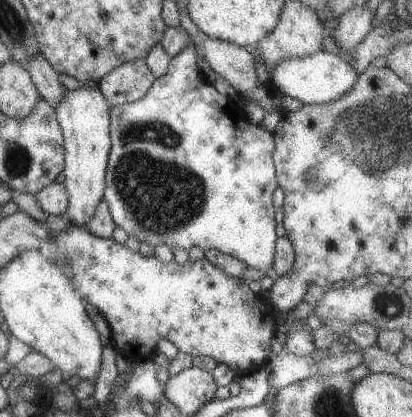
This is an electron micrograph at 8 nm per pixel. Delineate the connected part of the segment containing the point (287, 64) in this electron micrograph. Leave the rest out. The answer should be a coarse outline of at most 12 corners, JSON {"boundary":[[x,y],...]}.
{"boundary":[[320,51],[266,70],[285,96],[338,100],[358,80],[342,57]]}

